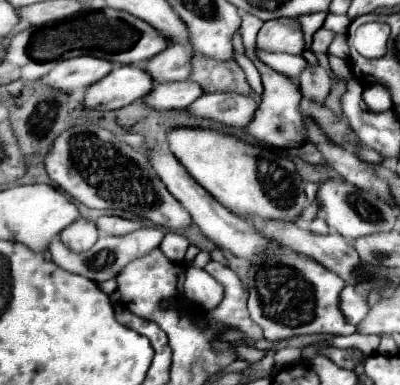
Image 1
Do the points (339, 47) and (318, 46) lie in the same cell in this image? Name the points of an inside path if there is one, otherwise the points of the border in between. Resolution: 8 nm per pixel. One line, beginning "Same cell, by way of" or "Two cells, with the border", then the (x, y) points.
Two cells, with the border (328, 54), (328, 49), (330, 44), (333, 42), (334, 35)

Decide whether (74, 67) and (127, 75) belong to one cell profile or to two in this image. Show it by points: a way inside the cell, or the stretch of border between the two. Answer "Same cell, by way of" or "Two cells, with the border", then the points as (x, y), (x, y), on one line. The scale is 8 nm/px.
Two cells, with the border (82, 92), (95, 84), (95, 82), (101, 80), (101, 78), (104, 78), (114, 67)

